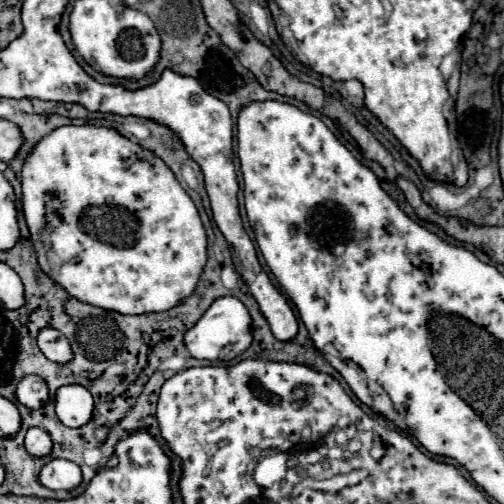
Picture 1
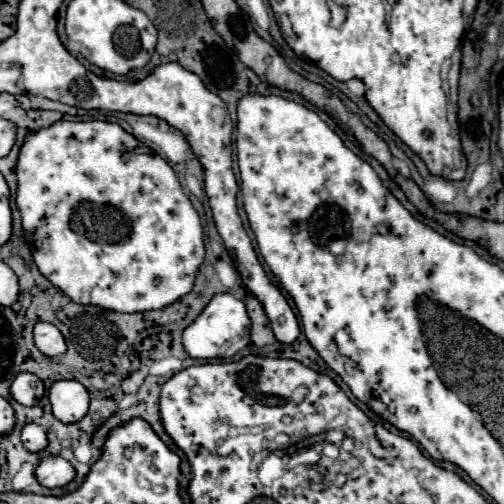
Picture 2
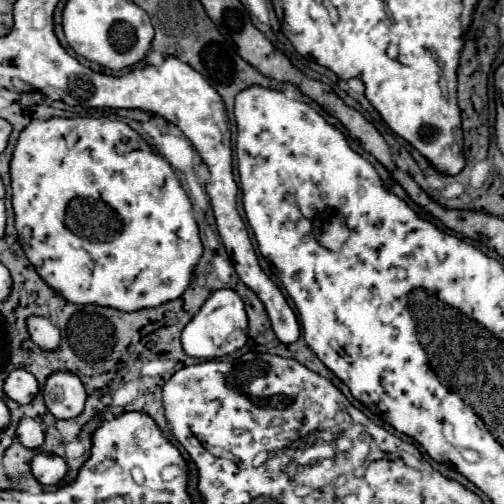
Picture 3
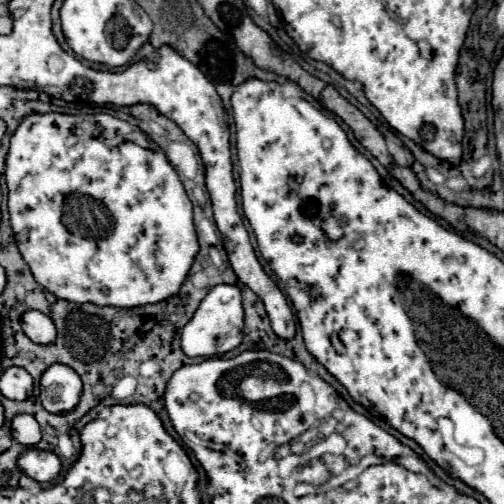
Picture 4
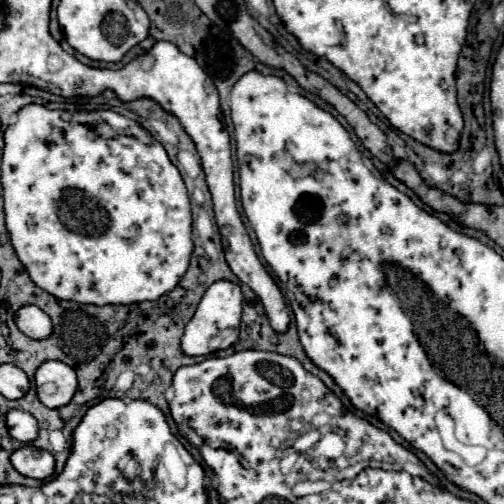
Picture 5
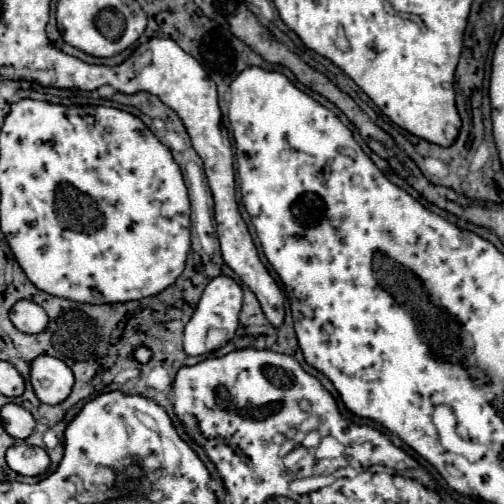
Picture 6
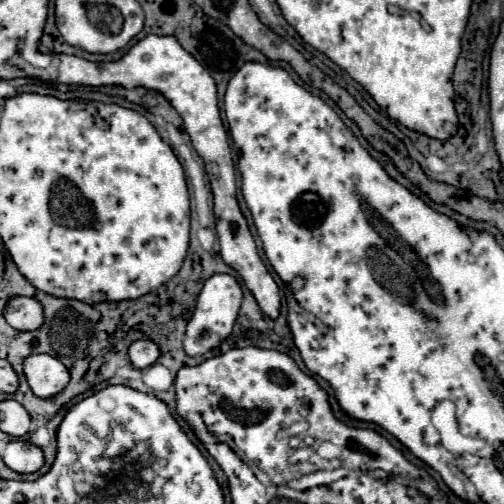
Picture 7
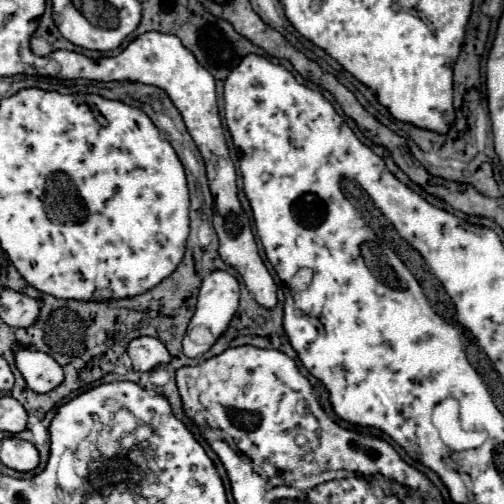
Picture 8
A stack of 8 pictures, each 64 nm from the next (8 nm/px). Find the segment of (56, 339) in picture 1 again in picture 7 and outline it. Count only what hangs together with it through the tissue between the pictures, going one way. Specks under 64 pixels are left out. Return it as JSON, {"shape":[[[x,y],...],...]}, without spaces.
{"shape":[[[26,296],[12,298],[4,310],[4,316],[8,324],[20,332],[38,330],[44,324],[44,310],[40,308],[40,302]]]}

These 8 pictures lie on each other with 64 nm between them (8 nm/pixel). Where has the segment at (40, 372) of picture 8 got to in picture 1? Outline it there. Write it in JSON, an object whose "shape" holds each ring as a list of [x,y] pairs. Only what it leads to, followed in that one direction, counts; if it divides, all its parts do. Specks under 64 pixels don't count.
{"shape":[[[72,384],[56,392],[56,414],[64,426],[82,428],[92,420],[92,412],[94,398],[84,386]]]}

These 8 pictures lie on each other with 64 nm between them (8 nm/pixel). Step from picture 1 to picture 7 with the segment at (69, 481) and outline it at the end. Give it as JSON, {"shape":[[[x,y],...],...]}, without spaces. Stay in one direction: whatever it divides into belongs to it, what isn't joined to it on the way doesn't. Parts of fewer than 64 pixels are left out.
{"shape":[[[12,440],[4,450],[4,462],[18,474],[32,474],[44,466],[44,454],[26,440]]]}

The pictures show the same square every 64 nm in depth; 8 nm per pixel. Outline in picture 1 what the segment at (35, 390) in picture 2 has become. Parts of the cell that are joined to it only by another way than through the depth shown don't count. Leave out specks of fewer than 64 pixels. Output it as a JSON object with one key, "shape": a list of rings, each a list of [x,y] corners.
{"shape":[[[26,376],[16,388],[16,398],[28,408],[40,410],[48,402],[48,384],[40,376]]]}

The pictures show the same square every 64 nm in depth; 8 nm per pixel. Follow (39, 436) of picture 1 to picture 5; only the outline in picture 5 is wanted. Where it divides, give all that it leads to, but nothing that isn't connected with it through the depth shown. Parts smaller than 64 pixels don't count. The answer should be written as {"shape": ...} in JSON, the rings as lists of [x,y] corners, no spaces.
{"shape":[[[12,410],[12,412],[8,412],[6,424],[8,424],[10,436],[18,442],[32,442],[38,438],[38,424],[30,412]]]}

